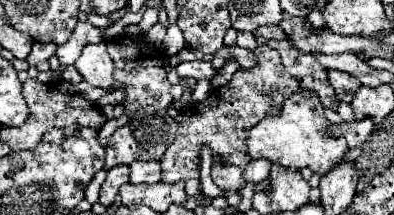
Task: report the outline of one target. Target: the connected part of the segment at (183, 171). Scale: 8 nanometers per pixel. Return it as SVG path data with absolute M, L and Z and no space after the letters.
M259 45L255 49L255 55L259 59L259 65L255 69L239 69L227 85L213 89L205 101L191 105L187 111L175 117L175 123L181 125L177 131L177 139L167 147L165 155L161 157L165 183L199 179L203 145L210 146L212 156L222 157L225 165L237 165L243 169L251 161L251 157L245 153L245 137L249 137L249 129L257 125L257 121L279 113L281 105L295 91L299 91L297 79L293 79L285 71L275 49Z

